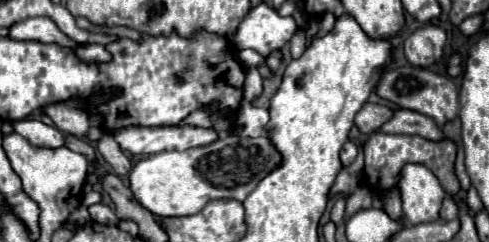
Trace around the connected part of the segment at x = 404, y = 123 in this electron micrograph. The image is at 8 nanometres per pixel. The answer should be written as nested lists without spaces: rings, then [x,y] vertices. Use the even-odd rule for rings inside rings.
[[[395,109],[393,117],[379,127],[381,133],[407,133],[407,135],[421,135],[431,141],[445,139],[441,127],[435,125],[429,117],[423,117],[421,113],[407,111],[407,109]]]

